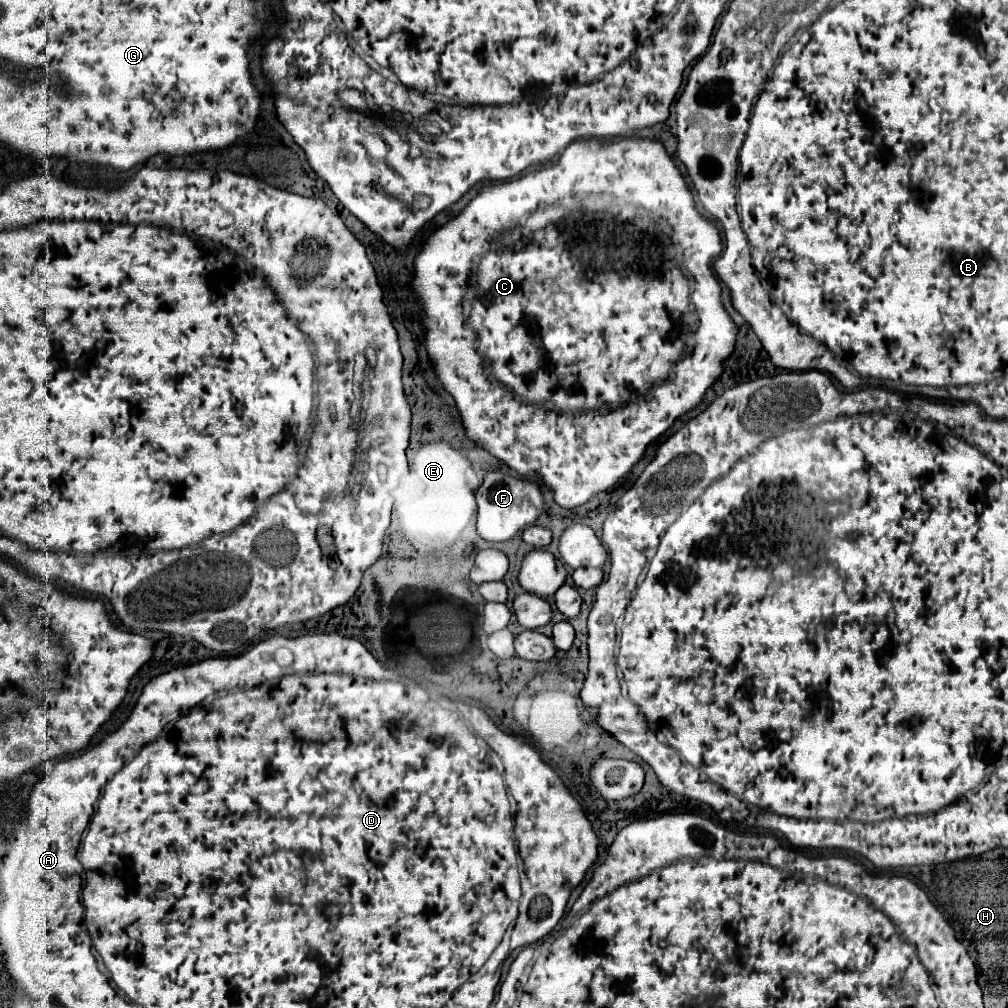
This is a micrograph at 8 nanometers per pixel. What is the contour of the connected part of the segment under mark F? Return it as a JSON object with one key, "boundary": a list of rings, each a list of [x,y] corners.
{"boundary":[[[500,470],[486,474],[482,486],[476,490],[478,502],[478,534],[488,542],[504,542],[514,538],[520,530],[534,524],[534,520],[544,512],[542,492],[534,480],[518,480]]]}

